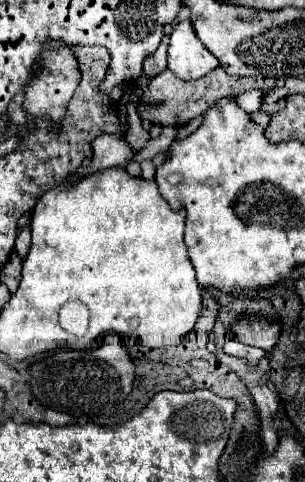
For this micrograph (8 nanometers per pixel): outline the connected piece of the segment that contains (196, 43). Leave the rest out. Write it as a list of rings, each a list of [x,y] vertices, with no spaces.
[[[181,20],[169,42],[169,70],[181,80],[197,80],[219,66],[219,60],[201,44],[191,20]]]

